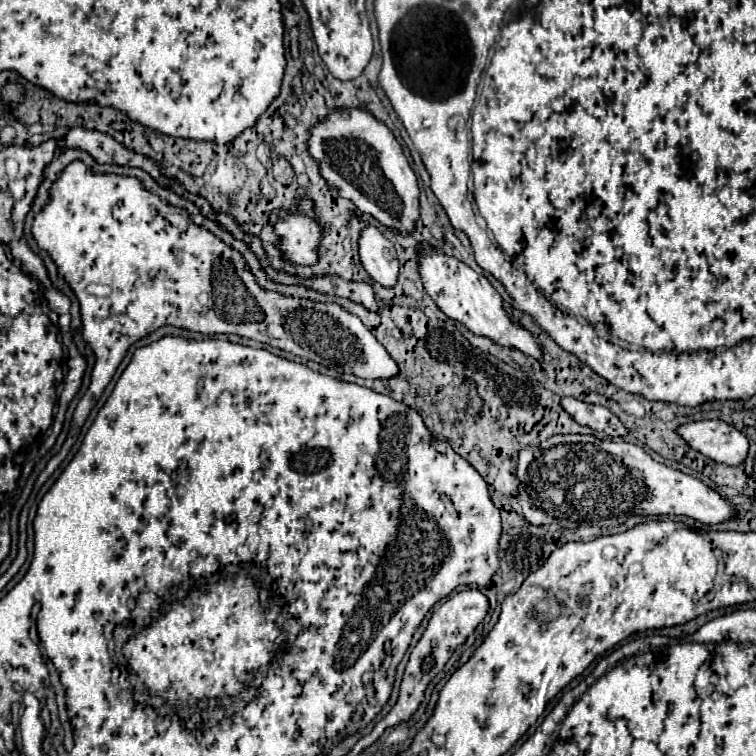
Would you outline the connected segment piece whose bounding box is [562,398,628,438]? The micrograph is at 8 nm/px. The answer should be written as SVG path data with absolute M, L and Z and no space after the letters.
M562 398L562 408L582 426L588 426L596 432L606 432L606 436L626 436L628 430L624 424L604 406L586 404L576 398Z

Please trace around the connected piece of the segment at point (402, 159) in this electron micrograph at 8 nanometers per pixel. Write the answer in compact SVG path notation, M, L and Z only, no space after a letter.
M338 108L332 110L326 118L322 118L316 126L308 132L308 154L318 162L320 174L326 180L330 188L334 188L342 198L352 200L362 212L372 214L378 222L382 222L388 228L400 230L402 234L410 234L414 228L414 222L418 218L418 182L416 174L412 172L402 146L394 138L394 134L366 108Z

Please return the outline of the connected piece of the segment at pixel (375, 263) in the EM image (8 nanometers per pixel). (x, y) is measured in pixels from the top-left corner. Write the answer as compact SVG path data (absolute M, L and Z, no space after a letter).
M366 226L360 230L360 260L366 268L366 272L384 286L396 284L398 278L398 258L394 244L382 236L382 232L376 226Z

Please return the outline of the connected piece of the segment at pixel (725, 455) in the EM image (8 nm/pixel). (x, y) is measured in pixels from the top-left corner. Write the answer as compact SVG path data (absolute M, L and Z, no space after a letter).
M722 420L688 422L678 428L678 434L690 448L726 466L738 466L748 456L748 438Z

